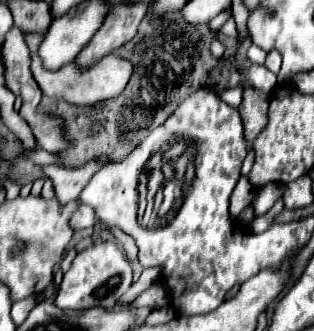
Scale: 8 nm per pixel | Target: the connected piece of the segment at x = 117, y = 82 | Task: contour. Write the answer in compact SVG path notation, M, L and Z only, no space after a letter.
M34 34L34 36L24 36L24 38L26 38L26 44L30 46L32 74L34 74L34 80L38 82L40 90L50 98L62 98L72 106L90 106L90 104L98 104L102 100L116 98L118 94L122 94L122 90L126 88L126 82L130 82L130 78L134 74L134 66L128 60L118 58L116 54L104 56L96 66L90 66L86 70L78 70L74 64L66 64L56 72L48 72L48 70L44 70L40 58L36 54L36 50L38 50L38 46L42 42L42 36Z

